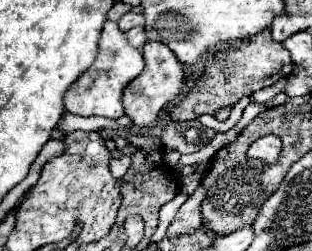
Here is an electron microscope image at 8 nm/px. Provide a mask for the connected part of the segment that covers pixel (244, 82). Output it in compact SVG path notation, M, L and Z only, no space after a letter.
M269 29L261 31L259 35L251 37L249 43L241 45L239 49L227 49L217 53L207 53L203 61L203 77L201 81L189 91L187 97L181 97L181 101L171 109L173 121L189 121L197 119L201 113L213 115L215 109L233 105L241 97L251 95L253 91L259 91L263 87L275 85L279 79L289 77L293 71L293 61L289 51L271 39Z

